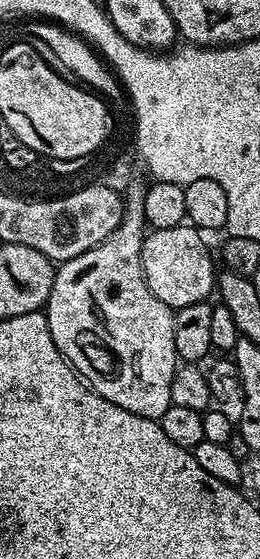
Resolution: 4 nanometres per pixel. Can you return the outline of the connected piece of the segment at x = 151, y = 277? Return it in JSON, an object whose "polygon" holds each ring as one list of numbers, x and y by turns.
{"polygon":[[186,223,172,228,157,228,146,233,141,246,141,262,143,273,147,279,149,290,161,302,165,302,172,310,185,306,204,303,207,295,217,288,217,269,211,261,211,252,203,241,204,233]]}

